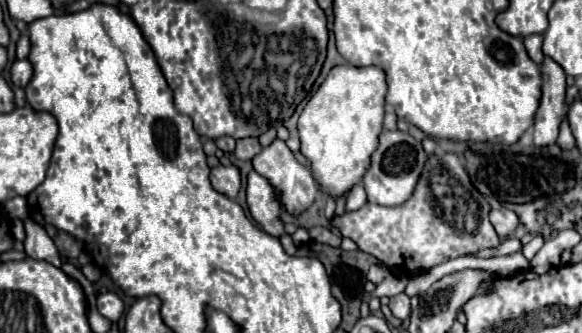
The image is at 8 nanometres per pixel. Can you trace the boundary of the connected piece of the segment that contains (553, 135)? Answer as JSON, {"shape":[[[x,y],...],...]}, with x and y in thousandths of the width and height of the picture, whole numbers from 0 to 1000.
{"shape":[[[945,171],[931,195],[931,303],[918,369],[918,435],[942,441],[959,417],[962,369],[973,357],[973,219]]]}

